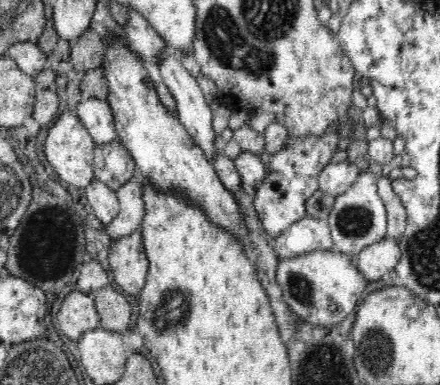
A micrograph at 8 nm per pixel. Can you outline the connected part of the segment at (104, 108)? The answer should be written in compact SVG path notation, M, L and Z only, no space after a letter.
M83 98L76 105L75 113L88 129L95 145L110 142L116 137L114 115L107 99Z

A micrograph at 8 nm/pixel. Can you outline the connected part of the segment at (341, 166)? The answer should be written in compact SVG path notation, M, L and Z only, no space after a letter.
M348 161L339 163L328 163L318 175L319 189L330 196L336 198L344 194L359 175L360 170L357 165Z

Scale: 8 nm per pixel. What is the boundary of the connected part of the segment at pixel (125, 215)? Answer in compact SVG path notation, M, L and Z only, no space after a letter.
M138 173L132 175L115 193L119 200L119 213L105 227L110 240L119 239L140 229L146 208L142 177Z

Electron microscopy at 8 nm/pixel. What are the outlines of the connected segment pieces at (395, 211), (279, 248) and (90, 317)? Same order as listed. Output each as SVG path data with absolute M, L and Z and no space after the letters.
M388 174L377 178L378 194L383 200L387 212L387 231L385 238L391 238L396 242L404 235L407 227L407 212L400 200L400 197L393 191L391 187L392 179Z
M308 216L292 223L275 239L276 252L282 259L334 247L328 220Z
M78 288L66 296L57 318L60 330L74 341L84 332L100 327L99 320L95 299Z

